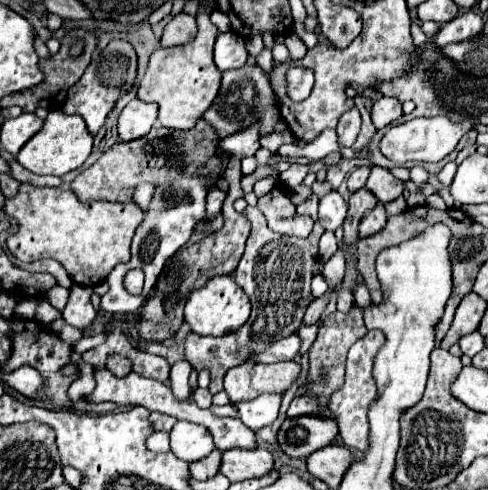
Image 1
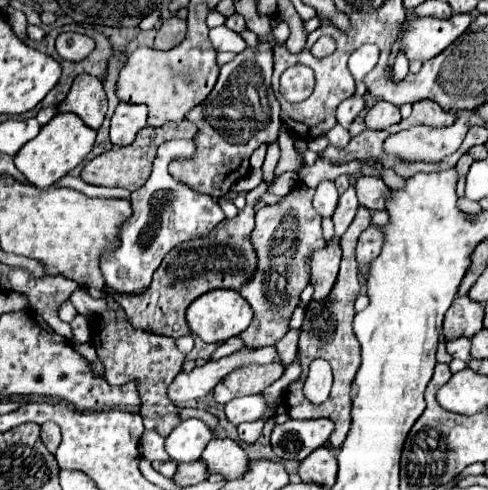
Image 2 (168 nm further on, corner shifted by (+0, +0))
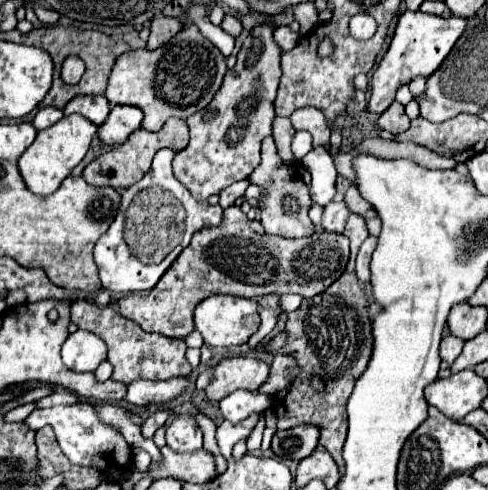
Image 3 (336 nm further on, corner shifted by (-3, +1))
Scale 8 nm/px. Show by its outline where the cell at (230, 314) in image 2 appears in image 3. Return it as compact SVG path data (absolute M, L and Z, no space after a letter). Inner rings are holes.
M208 296L194 310L196 330L202 334L204 344L208 346L236 346L246 344L246 340L258 330L260 316L254 300L236 298L236 296Z

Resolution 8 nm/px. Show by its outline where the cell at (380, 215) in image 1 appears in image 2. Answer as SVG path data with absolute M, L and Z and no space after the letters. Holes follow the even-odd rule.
M371 225L359 237L359 243L357 243L357 263L359 265L369 265L379 255L381 245L383 245L383 233L381 233L379 227Z

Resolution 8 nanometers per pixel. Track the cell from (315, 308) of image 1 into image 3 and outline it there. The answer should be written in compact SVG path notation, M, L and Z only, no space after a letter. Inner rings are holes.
M276 354L274 362L272 362L270 378L268 378L268 382L264 382L264 386L258 392L276 394L276 392L288 388L290 382L298 374L300 374L300 366L298 366L298 362L296 362L296 358L292 354Z

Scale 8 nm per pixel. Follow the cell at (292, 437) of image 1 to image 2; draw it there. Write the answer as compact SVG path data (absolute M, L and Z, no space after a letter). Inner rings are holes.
M311 419L311 421L287 421L275 425L271 433L271 447L279 459L303 461L317 447L323 447L333 431L329 419Z

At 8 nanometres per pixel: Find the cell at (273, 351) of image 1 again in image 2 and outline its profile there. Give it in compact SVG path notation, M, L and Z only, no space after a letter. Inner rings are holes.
M247 347L227 355L219 361L209 361L203 367L195 367L193 371L181 371L173 383L167 387L167 395L173 403L185 403L185 401L195 401L203 399L227 373L233 369L247 365L247 363L271 363L277 361L277 351L275 347L259 347L255 351L249 351Z

